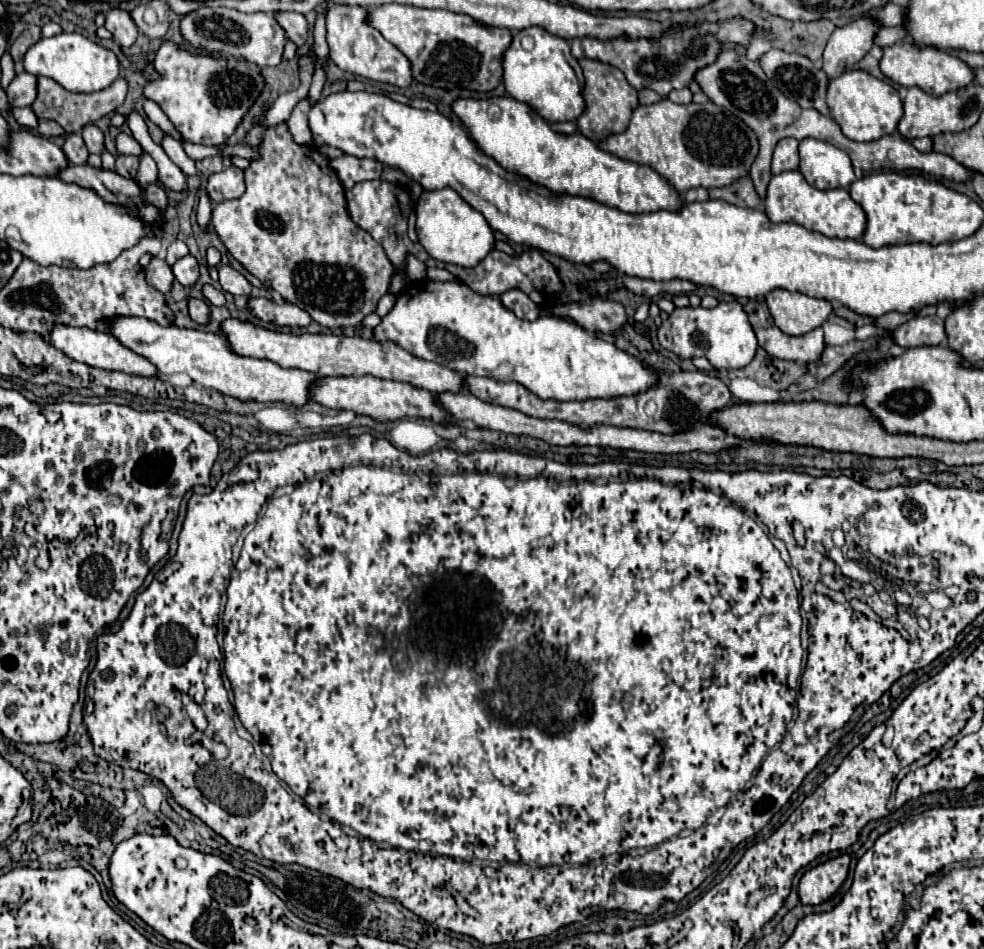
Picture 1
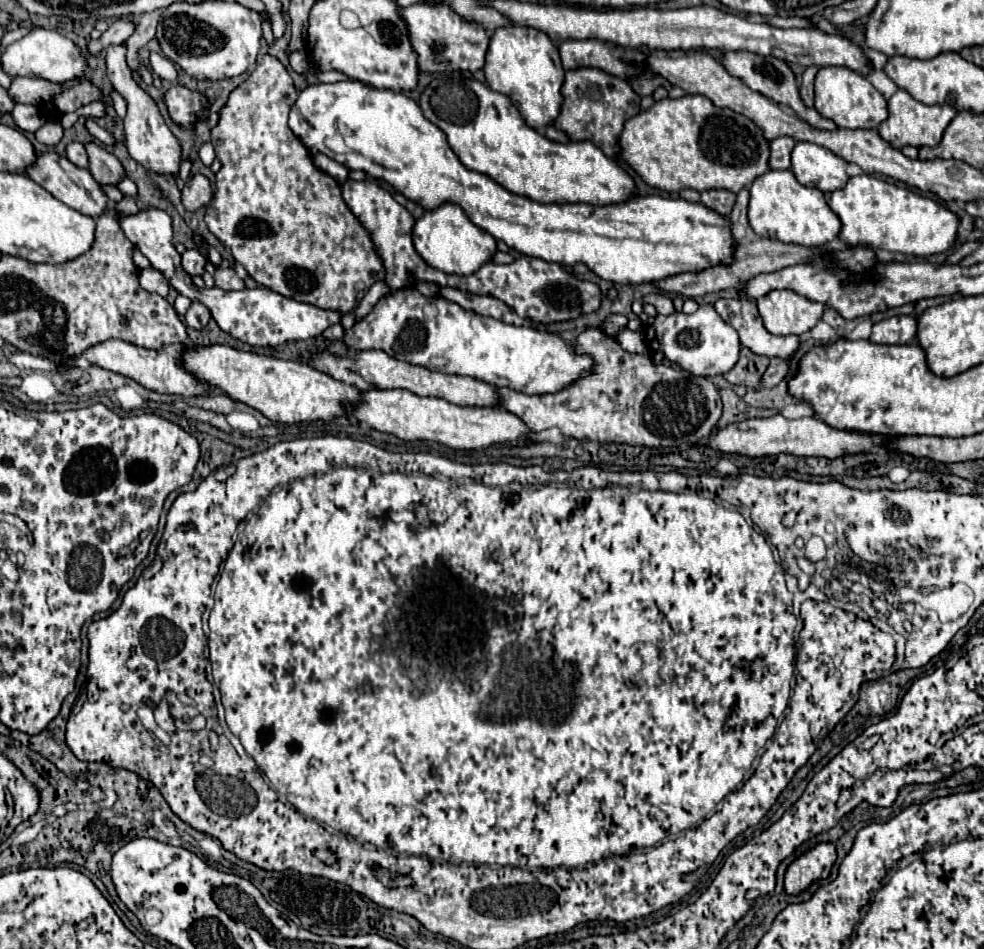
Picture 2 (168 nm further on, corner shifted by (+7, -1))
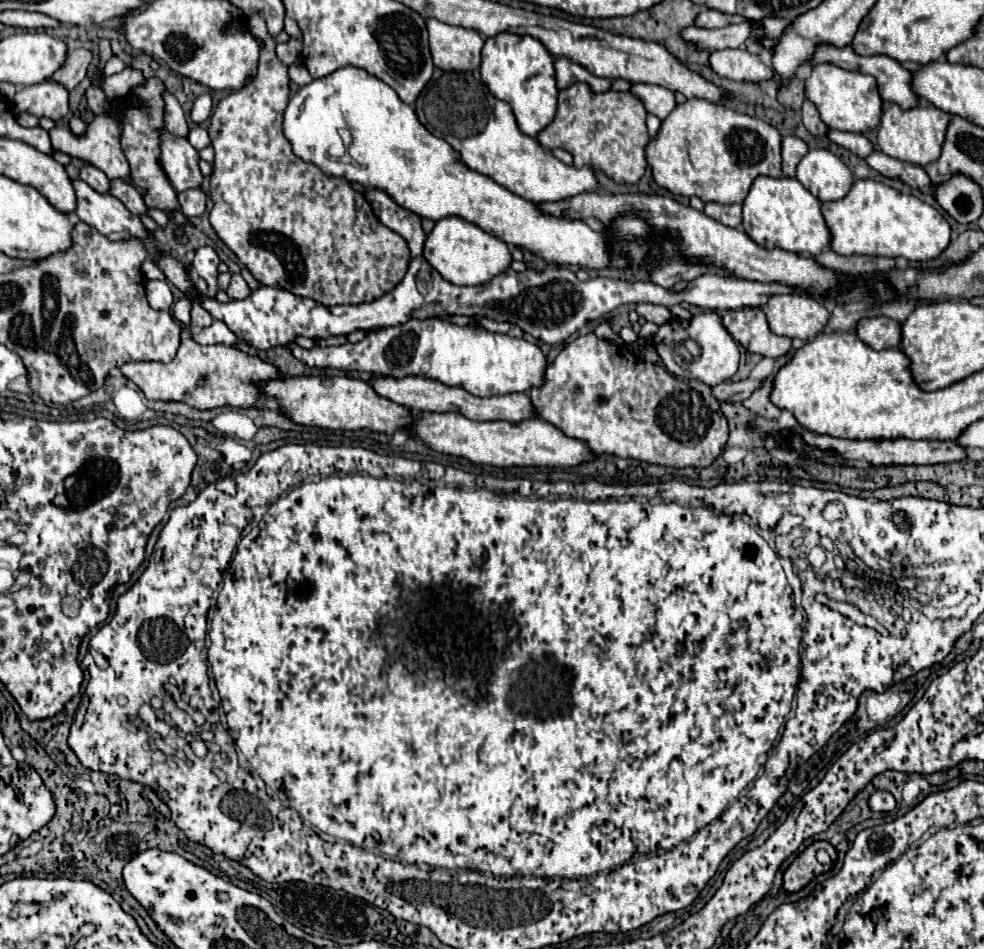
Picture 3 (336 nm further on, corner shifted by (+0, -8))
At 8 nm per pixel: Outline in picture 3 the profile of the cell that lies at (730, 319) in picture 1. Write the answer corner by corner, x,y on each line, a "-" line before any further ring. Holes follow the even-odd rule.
716,311
700,313
690,321
672,319
658,329
658,333
652,337
652,343
656,345
656,351
664,361
666,369
682,379
698,379
714,387
728,381
738,371
738,361
740,361
738,345
722,325
722,319
-
656,339
660,339
658,345

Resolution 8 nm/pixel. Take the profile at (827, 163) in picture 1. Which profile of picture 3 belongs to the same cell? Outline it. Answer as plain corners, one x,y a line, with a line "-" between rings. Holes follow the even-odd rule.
810,149
798,163
796,179
820,201
842,199
852,183
852,171
828,149

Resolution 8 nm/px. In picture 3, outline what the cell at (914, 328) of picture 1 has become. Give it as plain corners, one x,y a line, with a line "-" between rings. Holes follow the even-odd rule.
888,317
864,319
858,323
856,333
872,349
878,349
878,351
880,349
894,349
894,347
900,347
902,323
888,319

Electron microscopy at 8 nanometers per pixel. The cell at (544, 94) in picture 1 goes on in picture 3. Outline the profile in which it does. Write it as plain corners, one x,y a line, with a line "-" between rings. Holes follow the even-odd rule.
500,33
496,37
486,39
486,45
482,49
480,73
492,95
512,107
518,127
524,135
536,137
552,123
558,103
556,69
554,57
548,55
548,49
538,39
516,33

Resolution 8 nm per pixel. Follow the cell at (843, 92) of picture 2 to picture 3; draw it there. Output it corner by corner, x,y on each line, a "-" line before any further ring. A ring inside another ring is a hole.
820,63
820,65
812,67
810,77
806,79
806,97
818,107
822,121
830,129
866,133
880,125
882,99
878,95
876,81
870,75
846,71
832,63

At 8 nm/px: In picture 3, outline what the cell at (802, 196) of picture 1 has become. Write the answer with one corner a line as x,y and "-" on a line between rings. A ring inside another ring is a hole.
758,177
742,203
742,225
750,239
766,249
784,249
798,255
820,255
830,247
832,233
822,215
822,203
798,179

